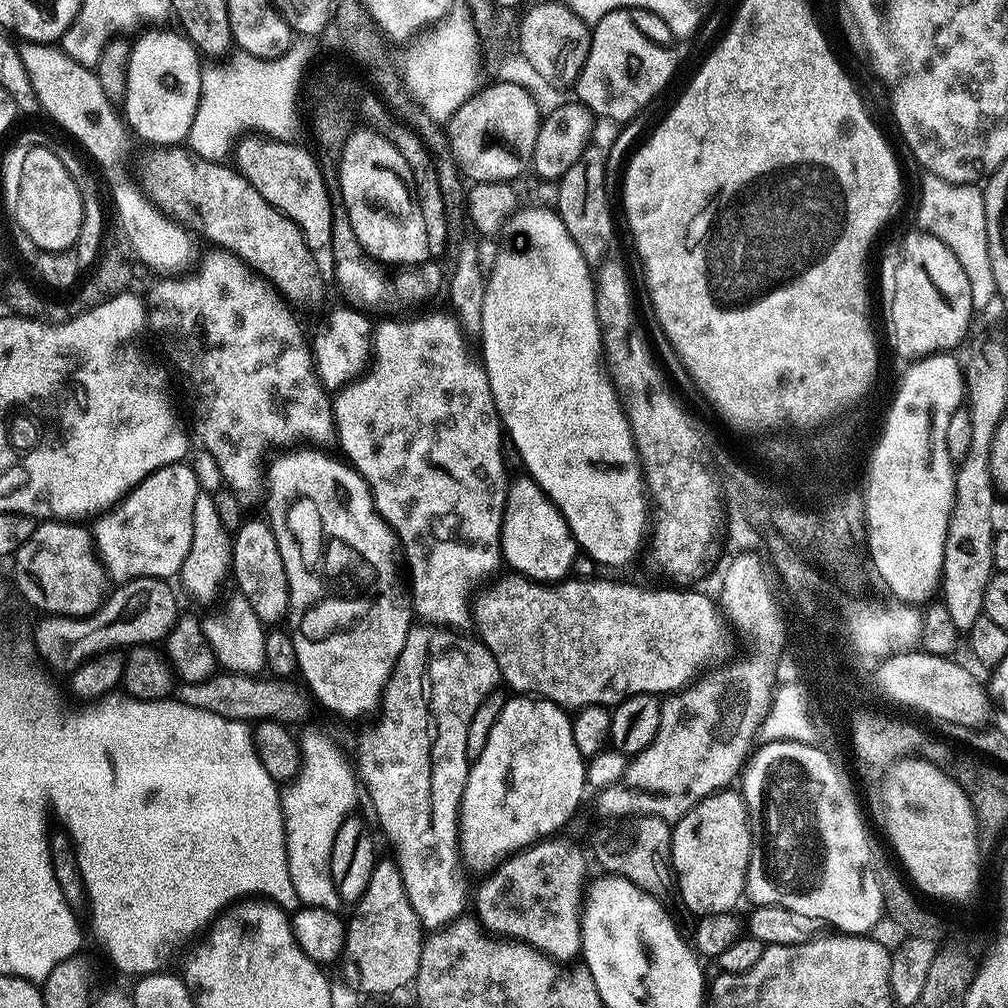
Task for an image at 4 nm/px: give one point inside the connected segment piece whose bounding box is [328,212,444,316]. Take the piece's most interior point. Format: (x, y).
(364, 286)

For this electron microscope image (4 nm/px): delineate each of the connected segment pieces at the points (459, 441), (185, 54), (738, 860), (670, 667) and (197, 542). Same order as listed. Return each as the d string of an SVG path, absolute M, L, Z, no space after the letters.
M436 312L433 316L420 316L417 320L402 320L406 318L384 318L377 323L374 328L374 335L372 337L372 351L374 353L374 359L371 361L370 367L365 371L364 375L343 385L335 393L332 400L332 414L334 417L334 432L338 437L338 444L340 440L340 448L345 452L343 455L346 457L347 463L351 467L355 468L359 472L360 477L368 483L368 488L372 491L372 500L376 503L376 513L391 526L393 532L396 533L396 538L399 547L402 549L402 556L408 559L408 568L412 571L412 584L410 580L410 603L412 611L421 621L429 622L437 626L460 626L460 623L464 620L464 587L467 584L475 582L479 576L484 576L487 572L492 572L496 567L501 567L502 557L500 555L500 522L504 517L503 501L506 491L506 479L504 480L504 452L500 449L500 436L502 440L502 425L499 416L496 414L496 403L492 397L492 391L488 385L488 376L484 373L483 363L470 360L464 350L464 343L466 338L460 330L459 324L456 322L455 316L451 314L445 314Z
M162 30L160 34L148 34L144 38L143 36L137 37L135 42L131 45L131 52L128 60L128 77L126 78L126 94L124 103L122 105L122 116L126 121L127 127L132 128L141 136L142 139L148 143L148 146L180 146L185 143L188 139L188 131L190 126L194 122L194 114L198 110L198 102L200 101L200 91L202 90L202 78L200 73L202 71L201 53L197 52L196 47L189 42L187 36L181 34L179 31L173 30L173 32L164 32L168 30Z
M729 786L721 791L710 794L706 798L702 798L698 803L687 812L686 815L680 817L675 821L672 830L672 862L671 869L674 873L674 884L678 889L678 900L681 900L690 911L693 912L693 917L699 918L701 916L722 914L723 912L731 912L736 908L735 904L739 902L740 896L745 895L746 889L744 882L746 874L748 873L748 863L750 862L750 854L752 853L752 835L748 829L748 811L744 805L744 797L740 795L735 787Z
M507 574L492 588L492 596L480 596L476 600L476 628L480 643L486 645L498 662L501 681L509 684L516 694L531 694L559 704L565 710L585 708L591 704L615 706L627 696L637 696L643 692L671 694L687 685L701 671L700 666L707 662L720 644L721 617L718 604L704 592L679 592L679 587L639 588L636 584L619 584L616 580L592 580L593 578L565 578L559 582L537 582L519 574Z
M202 490L195 496L194 509L191 514L191 542L178 573L179 591L196 604L208 604L215 600L224 580L227 581L232 563L232 536L229 529L222 526L214 506L213 495Z

